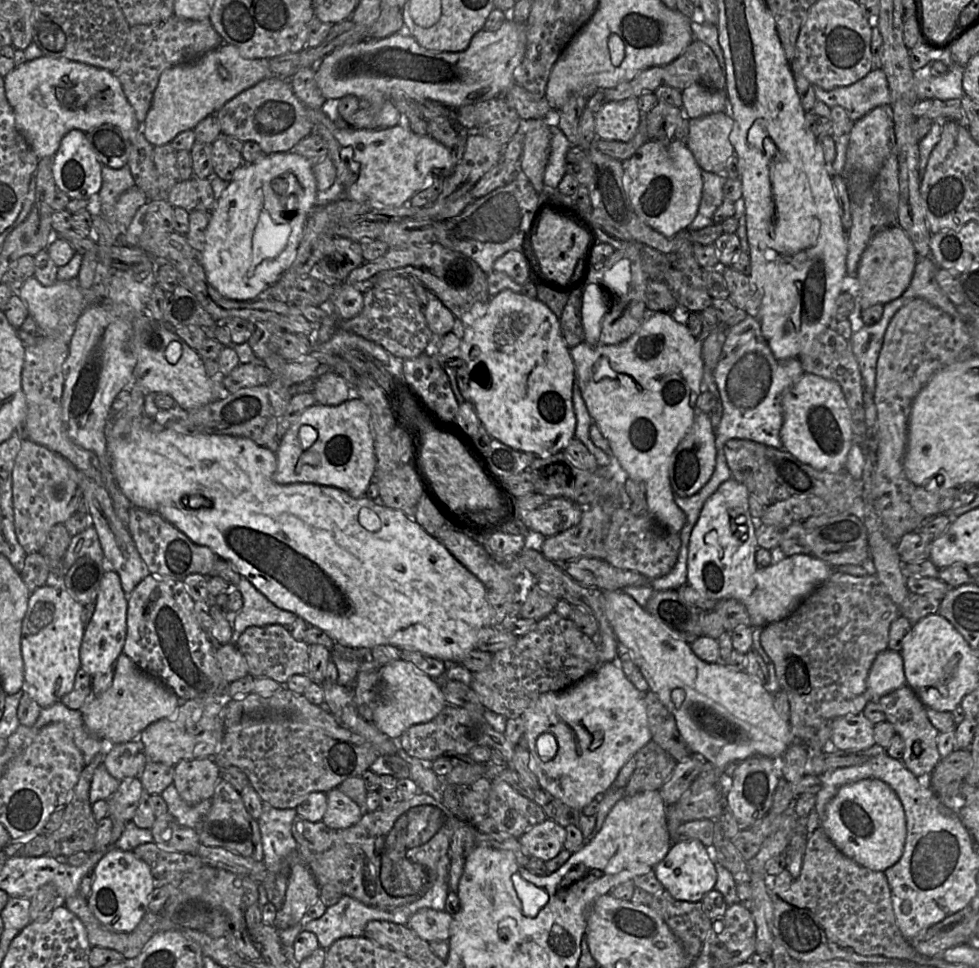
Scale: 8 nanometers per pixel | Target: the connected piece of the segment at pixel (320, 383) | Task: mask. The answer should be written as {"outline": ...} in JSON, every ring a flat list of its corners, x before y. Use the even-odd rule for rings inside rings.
{"outline":[[329,371,315,380,313,392,317,404,336,406,348,399,358,398,355,387,350,387,343,377]]}

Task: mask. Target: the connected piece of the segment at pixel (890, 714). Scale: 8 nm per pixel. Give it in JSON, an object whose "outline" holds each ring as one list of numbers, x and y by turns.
{"outline":[[908,684,880,697,878,702,885,712,885,721,893,725,896,733,899,734,905,742,902,757,902,762,905,767,918,778,928,778,941,760,941,757,937,746,937,737,940,732,929,720,926,706]]}

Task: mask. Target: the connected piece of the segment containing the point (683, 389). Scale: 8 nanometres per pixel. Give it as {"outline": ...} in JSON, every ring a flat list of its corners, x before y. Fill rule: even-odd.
{"outline":[[657,311,650,317,647,317,633,335,618,344,591,344,583,341,571,348,570,354,575,364,575,377,577,377,579,381,579,387,587,409,593,421,598,425,604,437,608,440,611,454,617,458,619,464,628,474,629,478,640,480,645,483,645,500,647,502,648,512,654,517,660,528,668,532,680,532,686,522,686,515,674,501,674,492,670,484,668,473,671,457,677,445,686,435,693,423,696,401,702,391,704,363,701,355,701,343,699,339,691,333,687,324,676,321,668,312]]}

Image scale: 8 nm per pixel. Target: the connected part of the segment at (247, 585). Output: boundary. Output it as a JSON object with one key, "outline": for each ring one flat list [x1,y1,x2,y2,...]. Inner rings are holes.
{"outline":[[241,577,239,583,235,587,237,588,243,600,243,606,241,610,232,618,232,630,234,633,234,643,235,637,238,637,244,632,244,630,251,626,267,626,267,625,282,625,289,626,296,619,297,615,278,608,271,601,269,601,261,592,259,592,245,577]]}

